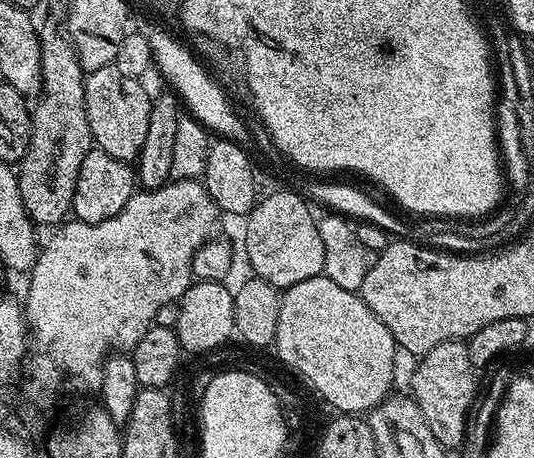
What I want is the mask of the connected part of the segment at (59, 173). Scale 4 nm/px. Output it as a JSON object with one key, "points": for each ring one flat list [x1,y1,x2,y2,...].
{"points":[[42,27,39,35,43,91,36,101,38,104,34,103,31,108,31,138,27,154,16,169,16,174,23,206,34,225,57,226,70,215,79,166,83,166,83,158,87,158,95,143,85,113,87,73,77,60,77,49,64,31,56,32,53,28]]}

